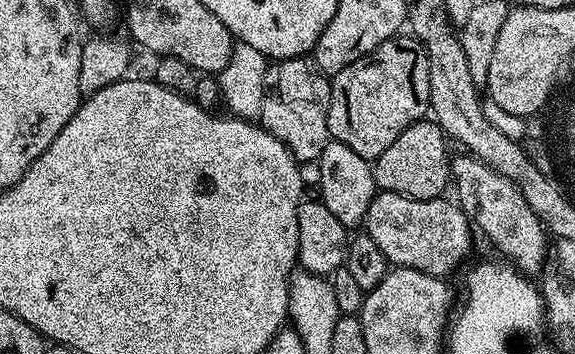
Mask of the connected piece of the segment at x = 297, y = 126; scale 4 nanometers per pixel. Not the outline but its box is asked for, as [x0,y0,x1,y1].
[259,58,331,164]

